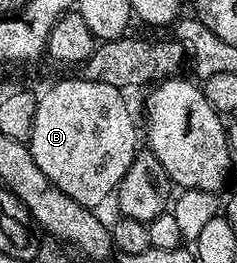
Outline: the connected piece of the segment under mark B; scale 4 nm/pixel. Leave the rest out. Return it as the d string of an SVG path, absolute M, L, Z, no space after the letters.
M80 76L66 78L38 94L36 120L28 145L36 168L80 204L91 208L113 195L140 150L140 130L134 127L127 95L112 84L96 84Z

